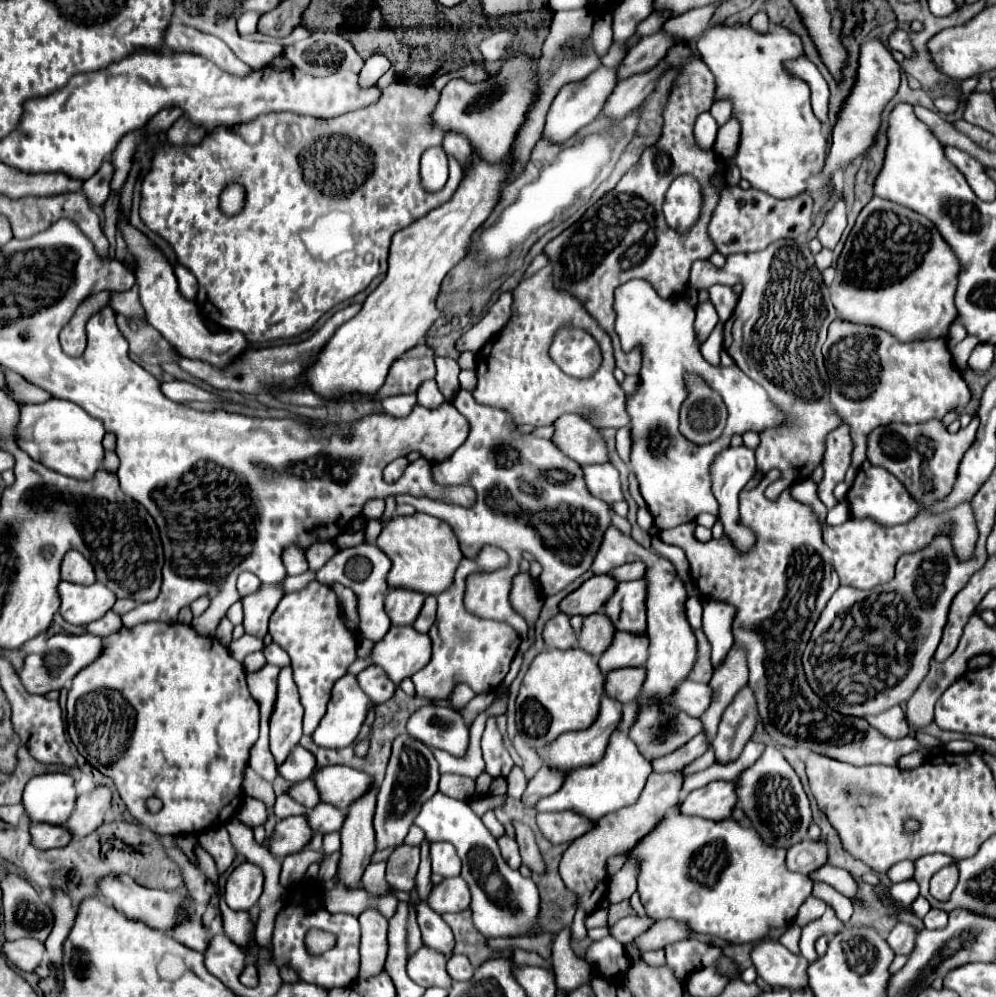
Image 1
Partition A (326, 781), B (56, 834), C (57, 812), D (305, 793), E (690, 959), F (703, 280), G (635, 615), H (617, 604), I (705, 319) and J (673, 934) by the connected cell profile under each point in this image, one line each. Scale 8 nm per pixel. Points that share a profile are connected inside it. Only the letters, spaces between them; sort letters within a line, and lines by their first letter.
A
B
C
D
E
F
G H
I
J

